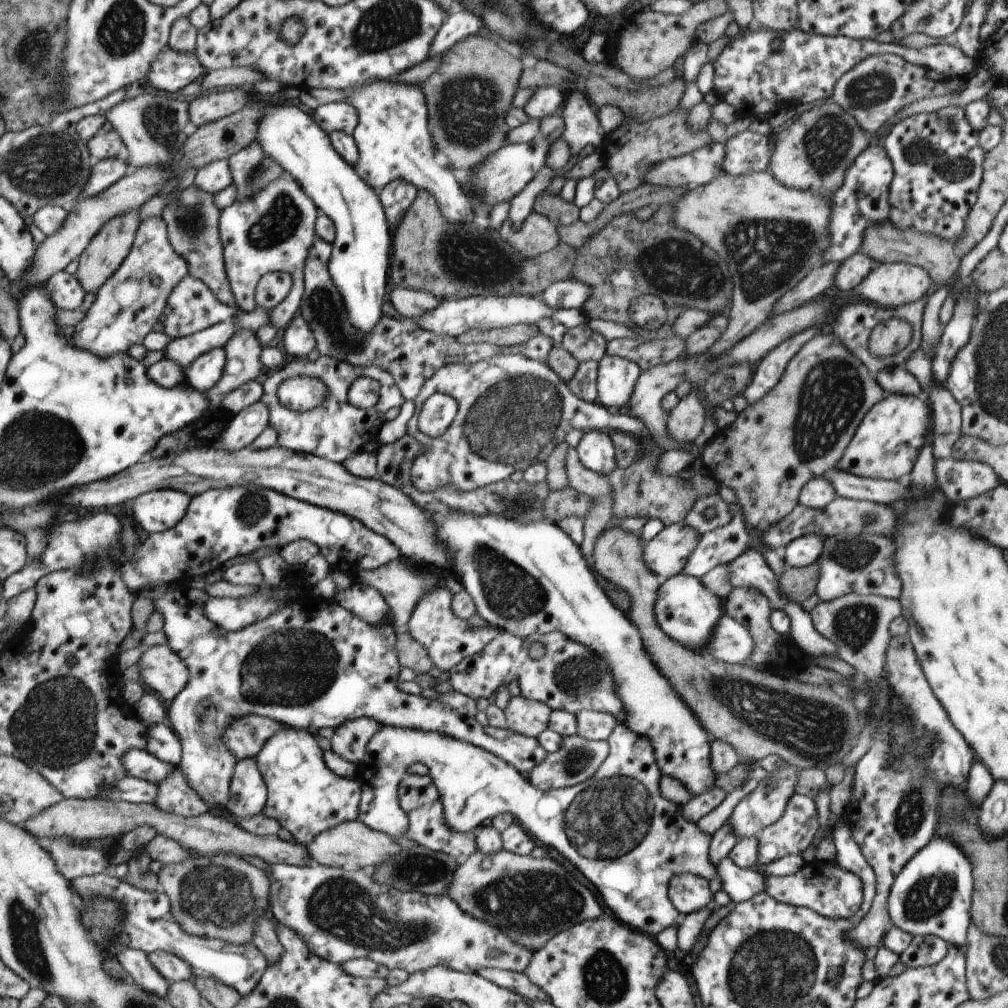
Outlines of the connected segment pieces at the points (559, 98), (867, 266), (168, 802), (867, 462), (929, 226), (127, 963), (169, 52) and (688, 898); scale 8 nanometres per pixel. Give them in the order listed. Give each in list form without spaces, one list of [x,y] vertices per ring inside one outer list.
[[[555,86],[536,88],[523,106],[523,112],[529,118],[540,118],[558,114],[563,106],[566,92]]]
[[[858,250],[845,260],[839,261],[839,266],[835,268],[833,274],[833,284],[842,291],[853,290],[874,266],[871,258]]]
[[[177,769],[175,776],[159,785],[159,796],[155,802],[161,810],[184,817],[196,817],[209,813],[212,807],[203,802],[187,782],[185,774]]]
[[[886,393],[883,400],[867,411],[857,428],[859,432],[854,432],[834,470],[843,470],[847,474],[871,480],[906,480],[917,462],[919,448],[923,447],[932,420],[931,408],[920,397]]]
[[[943,107],[936,112],[923,112],[906,117],[883,137],[883,148],[893,162],[894,178],[890,183],[888,221],[899,230],[915,230],[919,234],[933,234],[952,245],[963,236],[966,218],[976,202],[979,184],[982,182],[982,161],[985,153],[979,146],[979,132],[971,128],[965,118],[965,107]]]
[[[125,946],[117,958],[125,970],[131,974],[132,980],[143,990],[151,992],[153,996],[168,998],[171,983],[151,964],[149,953],[144,950]]]
[[[168,45],[155,60],[147,80],[157,90],[175,94],[185,86],[201,81],[206,74],[197,52],[179,52]]]
[[[701,872],[697,875],[686,873],[673,876],[669,884],[669,897],[681,916],[711,905],[713,894],[709,892],[708,876]]]

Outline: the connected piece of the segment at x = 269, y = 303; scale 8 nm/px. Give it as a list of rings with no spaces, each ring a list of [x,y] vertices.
[[[273,272],[262,276],[256,291],[256,300],[259,306],[273,309],[279,306],[291,293],[293,276],[287,272]]]

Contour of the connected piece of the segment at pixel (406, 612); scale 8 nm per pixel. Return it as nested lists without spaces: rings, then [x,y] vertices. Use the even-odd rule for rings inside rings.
[[[402,558],[392,560],[387,564],[373,568],[373,570],[363,570],[363,572],[359,572],[356,575],[356,579],[352,581],[359,585],[374,588],[379,594],[382,594],[385,604],[389,606],[391,620],[395,630],[405,629],[411,612],[414,612],[415,604],[419,603],[423,594],[431,592],[433,588],[445,588],[445,590],[449,590],[453,596],[456,592],[463,589],[462,583],[457,581],[454,577],[445,577],[444,575],[437,575],[436,573],[423,573],[412,567],[408,561]]]

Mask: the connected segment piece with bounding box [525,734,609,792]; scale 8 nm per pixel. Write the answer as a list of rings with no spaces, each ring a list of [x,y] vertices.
[[[569,735],[562,737],[561,746],[555,752],[547,752],[545,758],[533,767],[525,776],[537,790],[553,790],[570,787],[589,780],[602,766],[609,754],[606,740],[585,740],[583,736]]]

